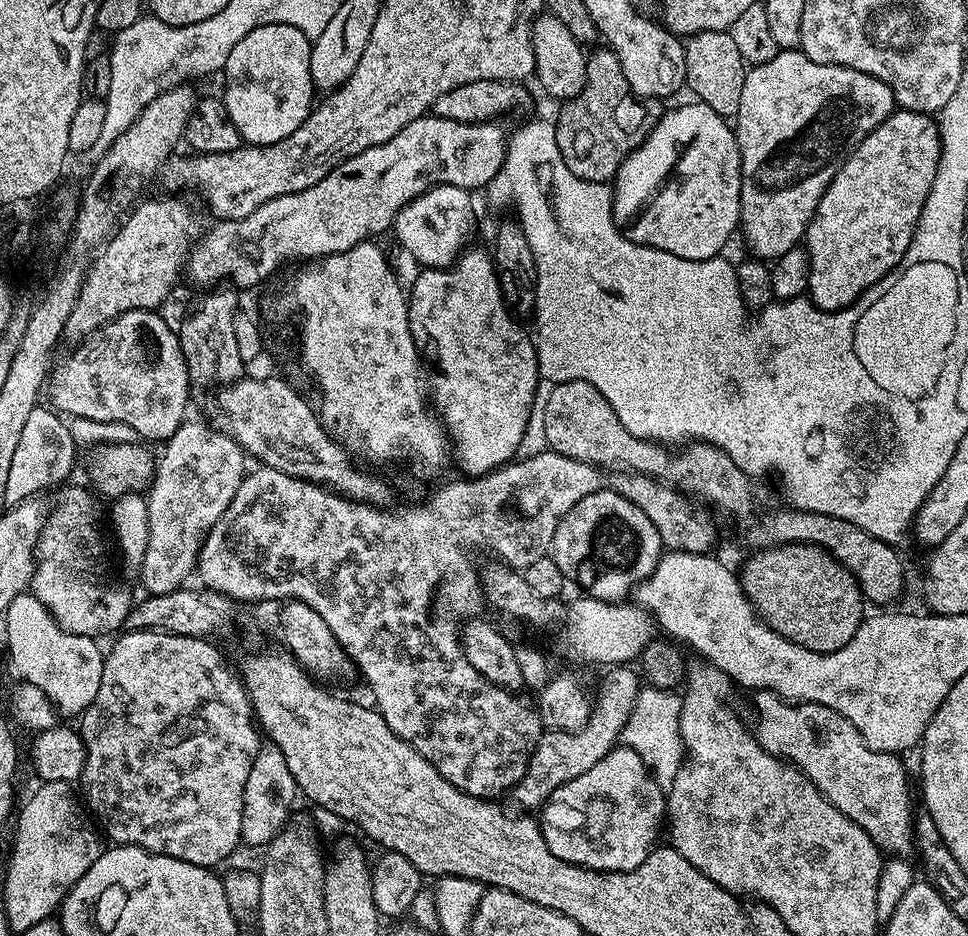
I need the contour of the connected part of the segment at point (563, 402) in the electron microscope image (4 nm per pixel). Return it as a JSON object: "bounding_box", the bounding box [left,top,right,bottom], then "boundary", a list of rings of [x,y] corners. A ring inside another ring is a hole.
{"bounding_box":[542,380,649,470],"boundary":[[[581,380],[553,385],[544,406],[542,422],[549,449],[560,456],[584,463],[620,462],[632,470],[644,470],[648,464],[649,441],[632,435],[623,426],[616,411],[594,386]]]}

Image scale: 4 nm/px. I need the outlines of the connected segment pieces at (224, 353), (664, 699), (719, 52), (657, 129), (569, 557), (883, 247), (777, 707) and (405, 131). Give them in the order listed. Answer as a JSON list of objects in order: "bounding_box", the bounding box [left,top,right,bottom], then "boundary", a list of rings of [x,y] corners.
[{"bounding_box":[178,286,245,386],"boundary":[[[216,286],[205,292],[208,293],[197,298],[196,305],[178,324],[180,349],[188,364],[188,378],[200,384],[212,384],[215,380],[220,386],[232,384],[244,376],[245,368],[234,334],[235,314],[242,307],[241,293],[232,286]]]},{"bounding_box":[621,687,684,778],"boundary":[[[641,687],[634,702],[634,710],[621,732],[621,743],[625,747],[634,749],[644,764],[662,778],[674,776],[683,757],[680,711],[684,709],[684,701],[676,695],[675,691],[667,692],[661,688]]]},{"bounding_box":[684,31,746,118],"boundary":[[[702,31],[687,39],[684,57],[687,60],[687,87],[699,101],[719,116],[730,118],[740,105],[745,82],[746,61],[742,58],[729,31]]]},{"bounding_box":[612,120,681,222],"boundary":[[[670,120],[665,125],[656,124],[649,136],[640,145],[637,143],[620,161],[620,168],[616,171],[612,188],[613,220],[617,222],[631,221],[644,205],[660,191],[662,185],[672,175],[673,168],[676,167],[678,145],[681,143],[679,140],[680,126],[678,123]]]},{"bounding_box":[550,490,662,602],"boundary":[[[601,490],[586,494],[561,518],[552,536],[550,555],[564,577],[584,588],[580,590],[587,595],[620,602],[655,570],[662,545],[658,530],[636,503],[618,491]]]},{"bounding_box":[806,110,942,312],"boundary":[[[896,110],[852,151],[838,169],[822,194],[806,233],[806,292],[817,308],[823,312],[839,312],[848,308],[868,289],[877,287],[885,276],[899,268],[900,261],[908,255],[922,206],[934,186],[936,167],[942,163],[940,147],[940,129],[931,115]]]},{"bounding_box":[755,691,914,856],"boundary":[[[757,691],[756,712],[760,715],[760,722],[755,731],[768,752],[783,756],[786,760],[796,764],[801,771],[807,773],[816,788],[838,810],[850,817],[855,824],[862,826],[868,836],[885,853],[908,856],[914,852],[914,820],[912,822],[912,800],[908,797],[908,776],[900,765],[901,757],[891,752],[875,752],[866,746],[862,734],[842,714],[830,710],[830,706],[821,704],[805,704],[803,702],[789,702],[781,700],[772,692]]]},{"bounding_box":[236,114,506,260],"boundary":[[[435,114],[419,116],[414,122],[404,126],[393,139],[378,146],[368,147],[362,154],[352,155],[344,160],[313,187],[307,187],[298,194],[283,195],[263,203],[264,224],[260,224],[260,228],[248,228],[248,236],[236,236],[236,252],[245,252],[246,247],[257,241],[259,235],[272,224],[294,219],[299,223],[310,223],[310,230],[314,224],[314,232],[310,232],[314,236],[306,238],[308,250],[284,250],[286,254],[293,254],[296,259],[317,260],[345,252],[354,245],[376,237],[376,234],[387,229],[389,231],[397,214],[405,205],[437,184],[454,185],[469,190],[477,190],[476,188],[482,187],[483,184],[491,185],[495,178],[501,175],[505,153],[506,132],[504,134],[500,122],[460,123]]]}]

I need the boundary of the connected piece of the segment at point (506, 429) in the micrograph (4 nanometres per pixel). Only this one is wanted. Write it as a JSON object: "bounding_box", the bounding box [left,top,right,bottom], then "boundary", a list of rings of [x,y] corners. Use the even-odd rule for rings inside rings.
{"bounding_box":[408,246,540,474],"boundary":[[[475,246],[469,247],[460,253],[456,263],[448,268],[424,268],[421,276],[410,284],[410,299],[408,301],[408,321],[412,323],[412,337],[416,347],[421,349],[423,355],[440,371],[440,376],[431,377],[430,392],[434,397],[434,404],[441,408],[443,419],[446,421],[447,431],[450,433],[450,440],[456,443],[456,452],[460,455],[460,464],[468,474],[487,474],[513,459],[524,440],[524,431],[528,428],[528,419],[532,416],[532,403],[536,400],[536,384],[540,380],[540,367],[536,364],[536,346],[531,335],[524,333],[524,328],[512,317],[513,309],[500,287],[500,277],[496,271],[496,262],[491,251],[483,252]]]}

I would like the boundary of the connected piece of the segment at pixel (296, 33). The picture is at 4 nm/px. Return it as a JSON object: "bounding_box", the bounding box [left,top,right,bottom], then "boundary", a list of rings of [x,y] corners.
{"bounding_box":[222,24,314,145],"boundary":[[[267,24],[250,30],[250,34],[230,50],[230,58],[222,69],[222,99],[245,145],[282,142],[282,138],[302,126],[314,107],[312,47],[302,30],[289,24]]]}

